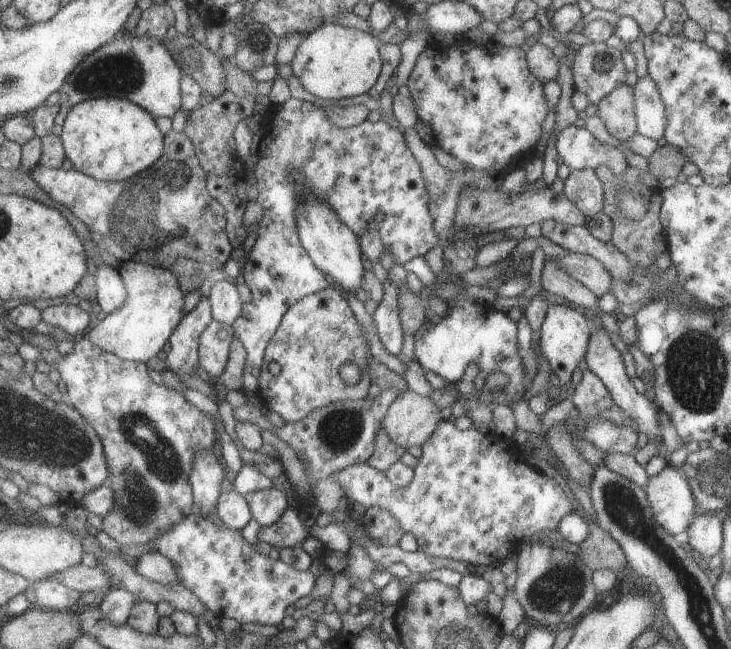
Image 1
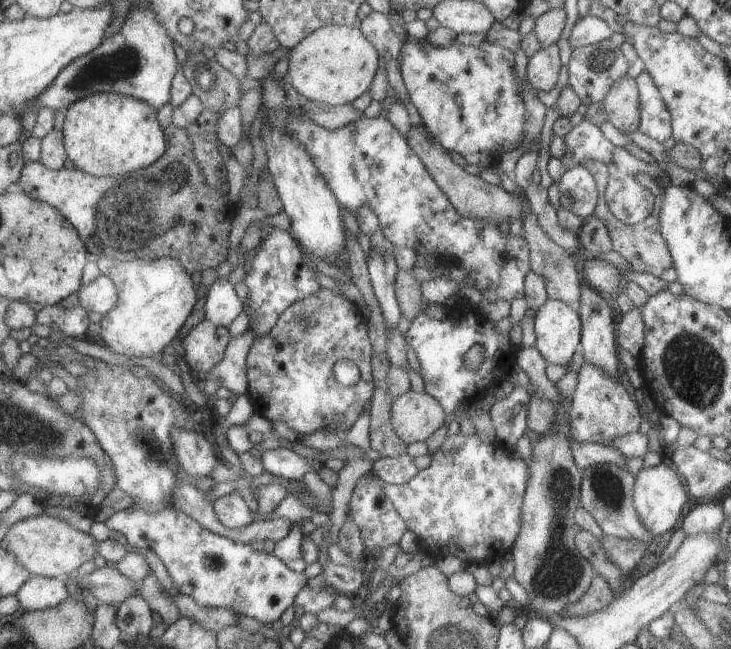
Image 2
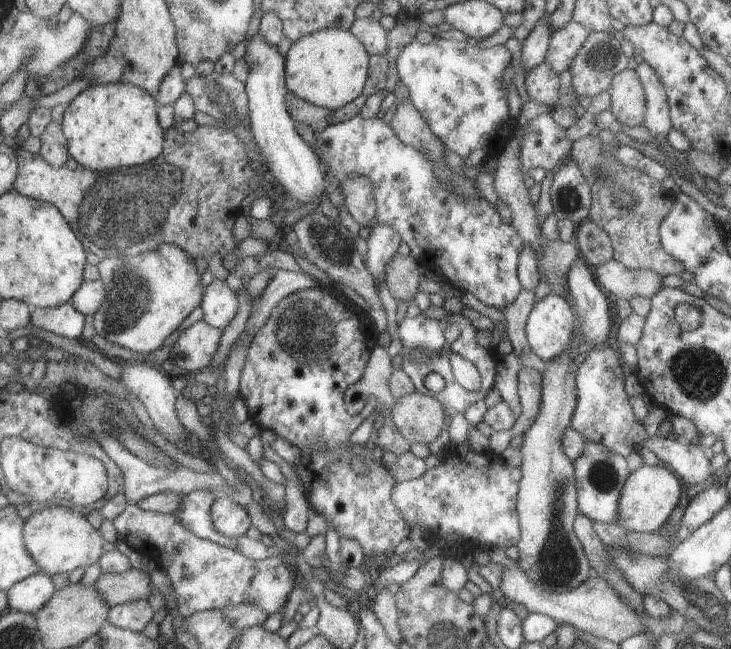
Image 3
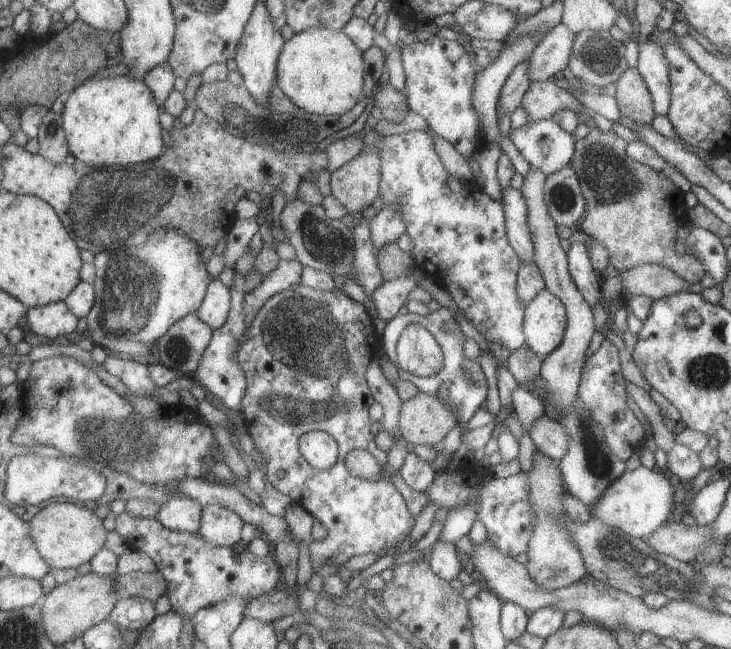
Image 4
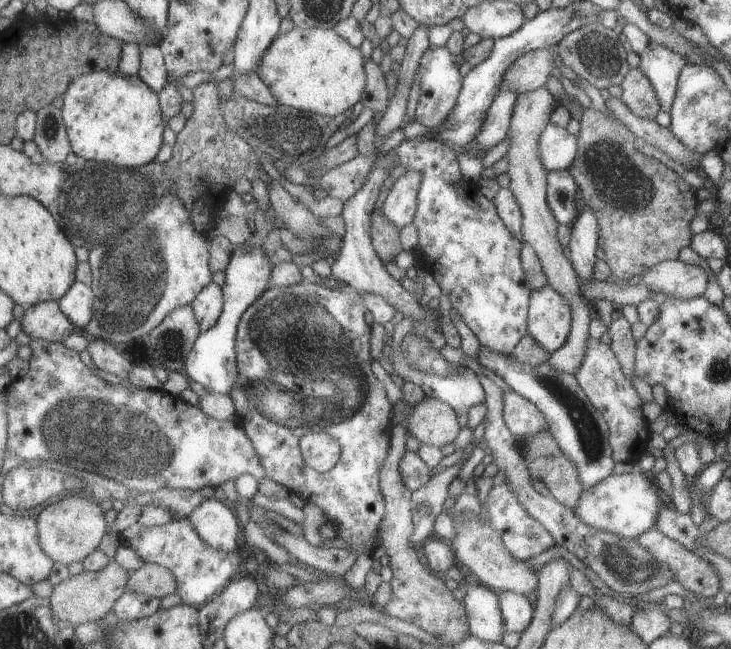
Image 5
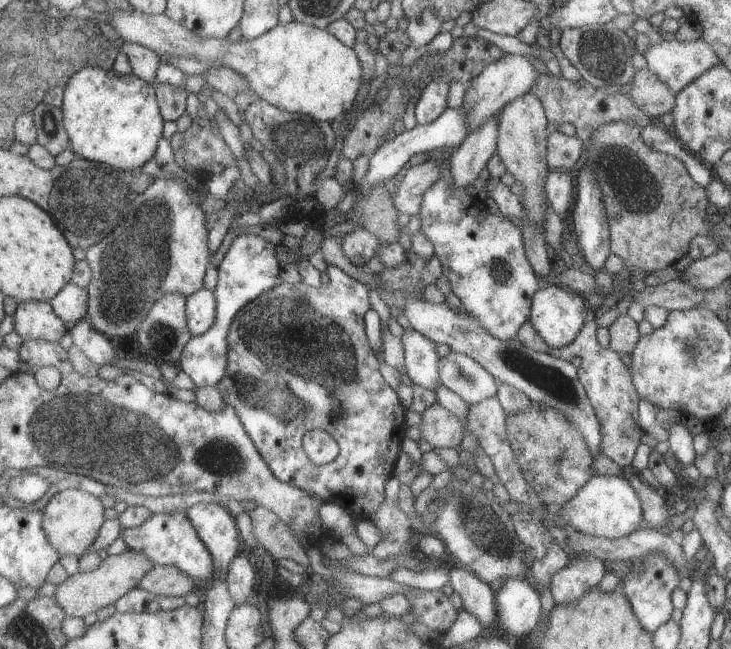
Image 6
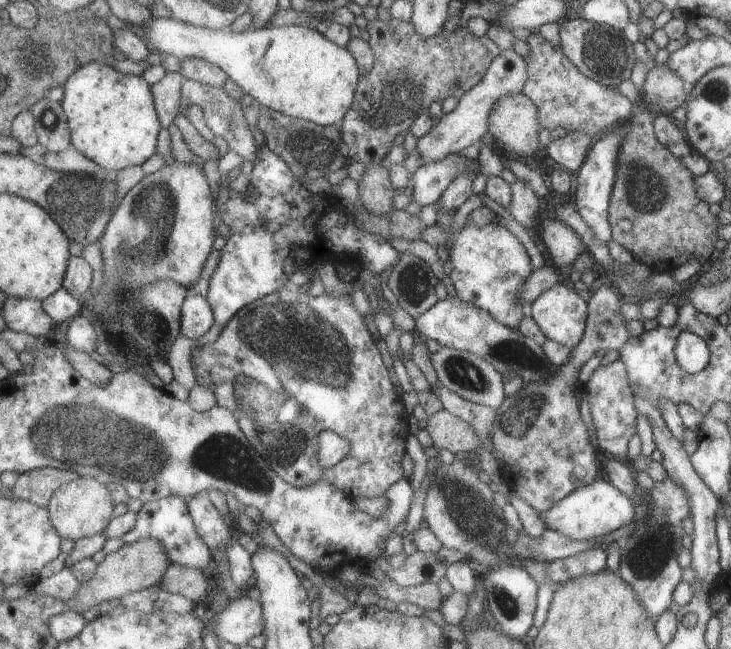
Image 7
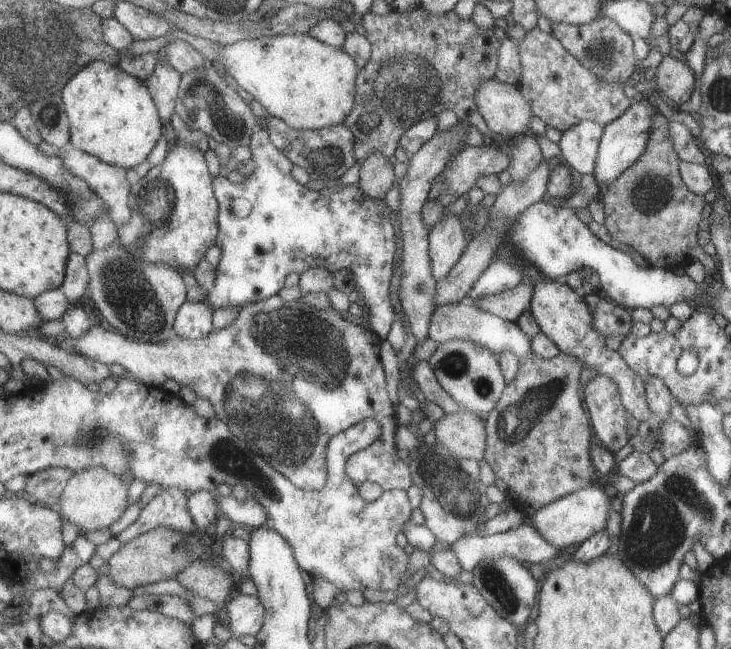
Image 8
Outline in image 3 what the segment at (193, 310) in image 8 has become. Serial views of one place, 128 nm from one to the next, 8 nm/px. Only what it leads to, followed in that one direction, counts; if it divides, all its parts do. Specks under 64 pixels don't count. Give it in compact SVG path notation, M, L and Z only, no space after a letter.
M223 277L215 278L206 287L204 296L203 318L207 324L225 330L239 312L239 296L229 288Z

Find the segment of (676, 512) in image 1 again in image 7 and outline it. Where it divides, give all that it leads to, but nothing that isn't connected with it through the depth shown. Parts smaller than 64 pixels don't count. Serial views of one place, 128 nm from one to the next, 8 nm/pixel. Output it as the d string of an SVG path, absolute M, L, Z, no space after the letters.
M594 480L591 484L575 489L559 499L545 512L538 513L547 529L576 541L589 541L597 536L605 536L605 534L629 524L637 514L638 508L628 497L605 480Z

